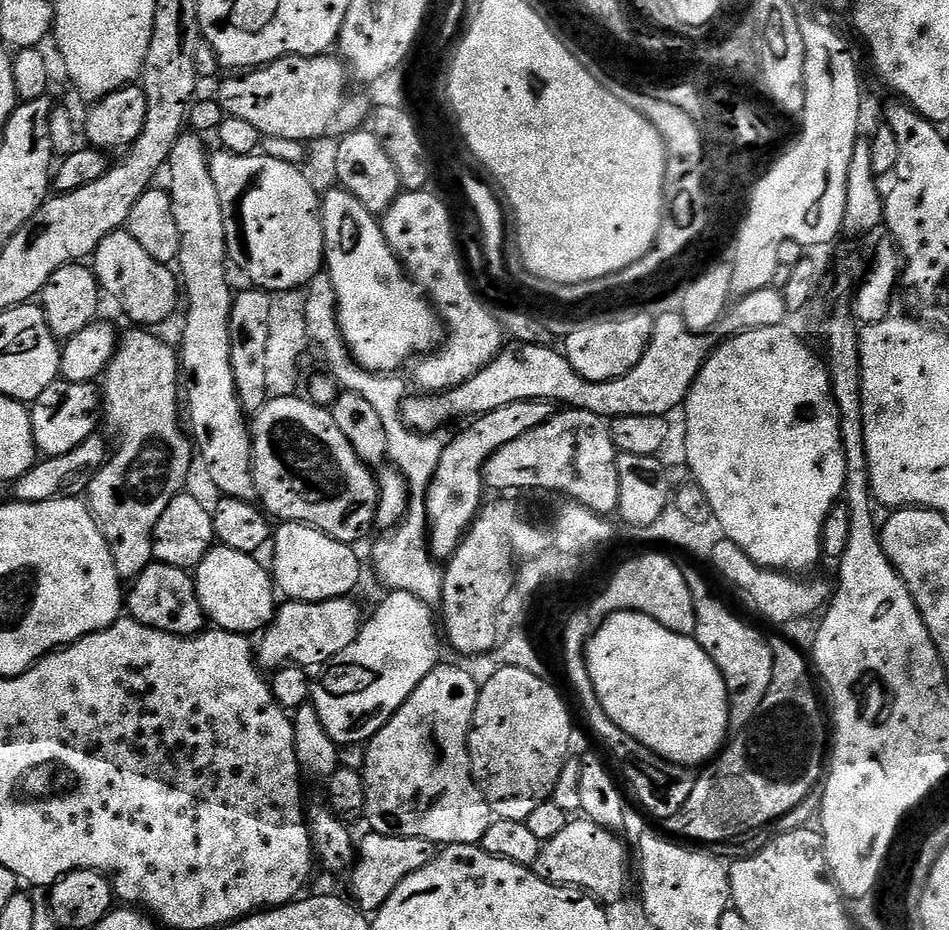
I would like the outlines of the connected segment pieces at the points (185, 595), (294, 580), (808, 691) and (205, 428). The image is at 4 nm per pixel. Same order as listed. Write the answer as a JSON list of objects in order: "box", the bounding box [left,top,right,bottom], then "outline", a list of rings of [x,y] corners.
[{"box":[126,562,205,636],"outline":[[[153,562],[146,566],[146,570],[142,570],[142,574],[138,574],[136,579],[131,581],[129,588],[132,589],[127,589],[126,592],[126,612],[131,619],[175,636],[198,636],[205,631],[204,607],[198,598],[196,581],[191,571]]]},{"box":[270,523,360,604],"outline":[[[281,523],[275,529],[274,543],[270,548],[270,552],[273,552],[270,568],[274,573],[275,587],[283,595],[285,592],[285,597],[288,600],[301,600],[307,604],[310,602],[326,602],[343,596],[351,597],[352,591],[356,588],[356,583],[360,580],[360,556],[355,552],[356,550],[353,545],[338,542],[324,532],[312,528],[309,524]]]},{"box":[666,635,830,844],"outline":[[[773,635],[770,643],[774,674],[762,706],[752,723],[743,729],[744,741],[737,746],[732,760],[727,754],[721,755],[697,775],[688,804],[666,821],[673,837],[689,836],[692,840],[720,844],[744,836],[794,811],[825,775],[830,728],[824,725],[824,712],[812,685],[814,672],[809,657],[780,636]]]},{"box":[166,130,257,500],"outline":[[[185,130],[180,133],[178,142],[174,146],[174,150],[170,150],[170,158],[166,165],[166,176],[168,172],[168,184],[166,183],[166,191],[172,196],[172,205],[174,206],[174,223],[178,225],[178,238],[180,239],[180,255],[178,257],[178,276],[182,281],[182,292],[186,297],[186,304],[188,300],[188,313],[184,316],[184,341],[178,344],[178,359],[182,365],[182,380],[186,385],[188,383],[188,396],[186,392],[186,420],[192,423],[190,427],[190,436],[194,441],[195,451],[204,459],[204,468],[208,471],[208,476],[212,479],[214,487],[220,491],[221,497],[233,496],[239,500],[257,499],[256,483],[254,482],[254,474],[252,473],[252,434],[250,431],[249,421],[246,419],[246,413],[242,405],[238,402],[238,394],[234,386],[234,370],[230,370],[230,310],[232,309],[232,298],[234,295],[234,288],[228,285],[228,268],[229,255],[228,247],[226,246],[226,226],[222,218],[222,202],[218,199],[218,186],[214,186],[214,178],[210,174],[210,148],[204,145],[205,137],[197,134],[192,130]]]}]

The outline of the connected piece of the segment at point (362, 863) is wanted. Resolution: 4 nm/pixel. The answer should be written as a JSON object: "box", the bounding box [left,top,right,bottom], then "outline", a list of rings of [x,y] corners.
{"box":[350,831,438,914],"outline":[[[369,831],[368,836],[359,837],[356,849],[356,858],[350,869],[352,876],[352,896],[361,912],[365,914],[375,914],[398,890],[398,886],[414,870],[422,870],[436,857],[438,845],[430,842],[426,838],[410,838],[409,836],[387,836],[381,832]]]}

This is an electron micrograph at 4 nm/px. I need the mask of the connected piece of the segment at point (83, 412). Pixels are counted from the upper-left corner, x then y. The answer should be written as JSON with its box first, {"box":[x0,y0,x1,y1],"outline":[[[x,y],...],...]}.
{"box":[31,378,102,457],"outline":[[[57,378],[38,399],[31,401],[32,425],[37,453],[45,457],[70,454],[74,446],[86,442],[86,438],[97,435],[96,423],[102,420],[102,392],[95,383],[75,384]]]}

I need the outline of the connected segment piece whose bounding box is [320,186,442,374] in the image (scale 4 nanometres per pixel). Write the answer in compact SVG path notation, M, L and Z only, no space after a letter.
M335 186L323 193L320 216L324 219L324 262L328 277L334 282L336 317L350 354L371 372L399 373L400 367L417 355L416 348L428 350L437 343L436 335L439 332L441 335L442 328L435 307L425 299L416 281L404 271L404 265L390 250L381 221L366 210L358 198Z

